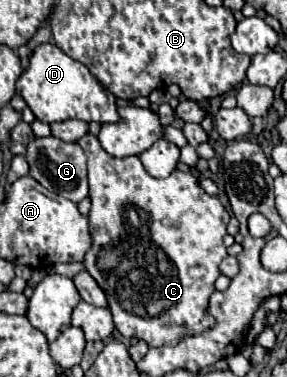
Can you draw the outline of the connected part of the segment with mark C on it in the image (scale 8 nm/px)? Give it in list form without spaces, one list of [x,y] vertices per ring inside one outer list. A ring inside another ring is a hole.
[[[91,134],[79,138],[77,144],[87,156],[91,198],[89,234],[93,244],[85,254],[85,268],[105,292],[115,328],[125,338],[135,336],[149,346],[163,346],[165,342],[177,342],[181,334],[199,334],[213,326],[215,322],[207,314],[207,302],[221,274],[219,264],[227,256],[223,236],[227,234],[229,214],[223,204],[215,196],[209,196],[191,172],[173,170],[167,178],[153,178],[145,172],[139,156],[109,156]]]

